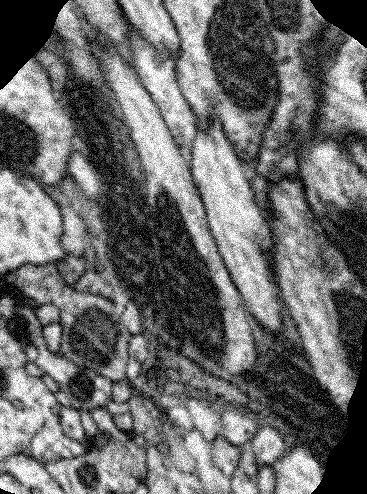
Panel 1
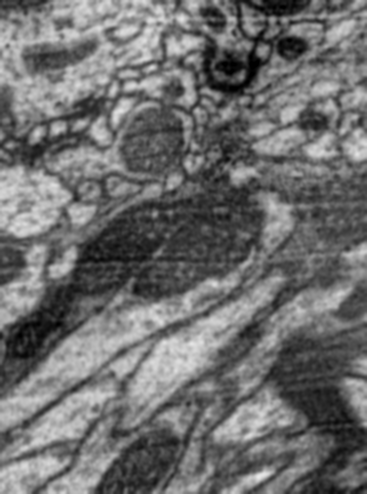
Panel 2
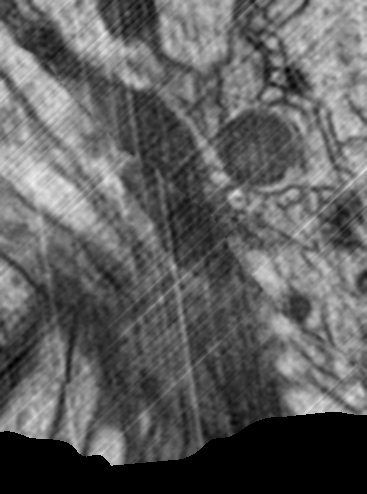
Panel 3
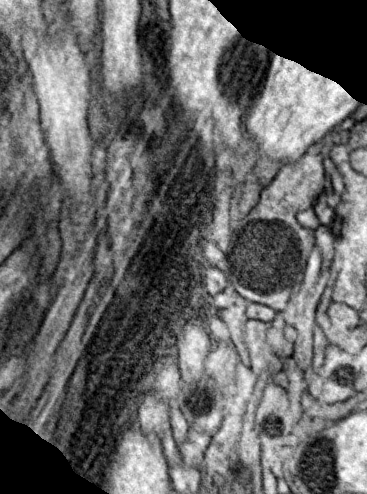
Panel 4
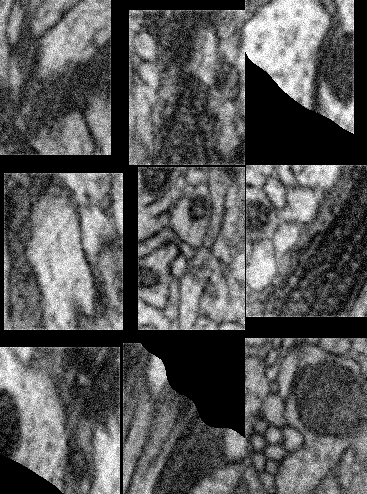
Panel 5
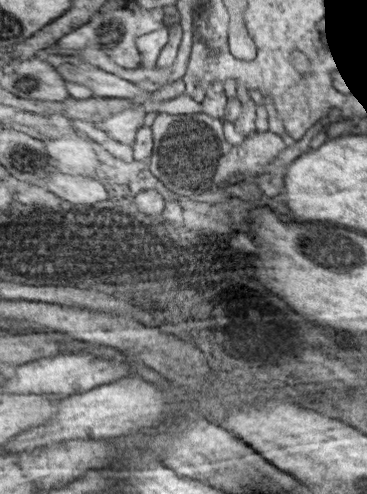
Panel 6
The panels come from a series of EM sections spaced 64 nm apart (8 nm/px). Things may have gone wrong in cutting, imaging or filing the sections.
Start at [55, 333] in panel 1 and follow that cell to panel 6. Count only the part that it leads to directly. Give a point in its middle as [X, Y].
[184, 105]

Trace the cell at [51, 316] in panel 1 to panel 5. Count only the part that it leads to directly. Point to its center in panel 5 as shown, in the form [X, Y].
[292, 438]

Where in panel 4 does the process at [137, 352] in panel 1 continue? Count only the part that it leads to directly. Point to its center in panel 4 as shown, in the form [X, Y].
[215, 282]

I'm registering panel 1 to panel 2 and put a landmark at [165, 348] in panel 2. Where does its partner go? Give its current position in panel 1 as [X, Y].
[199, 168]

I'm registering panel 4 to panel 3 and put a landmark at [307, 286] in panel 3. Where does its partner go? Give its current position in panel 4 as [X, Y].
[220, 395]

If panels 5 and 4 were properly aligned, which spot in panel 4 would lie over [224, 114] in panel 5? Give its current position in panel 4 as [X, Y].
[135, 213]

